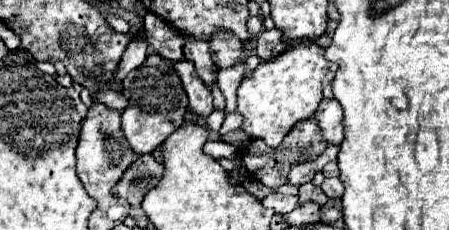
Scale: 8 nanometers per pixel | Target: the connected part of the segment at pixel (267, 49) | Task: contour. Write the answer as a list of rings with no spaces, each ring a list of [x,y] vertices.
[[[277,28],[265,30],[257,36],[257,56],[261,60],[271,60],[271,58],[279,56],[281,52],[285,52],[289,46],[291,46],[291,42],[285,42]]]

